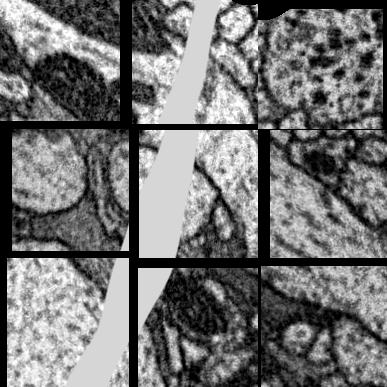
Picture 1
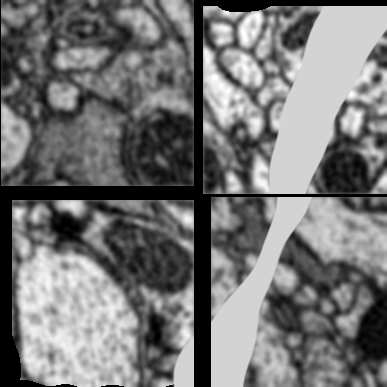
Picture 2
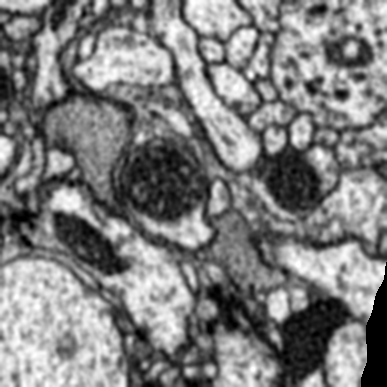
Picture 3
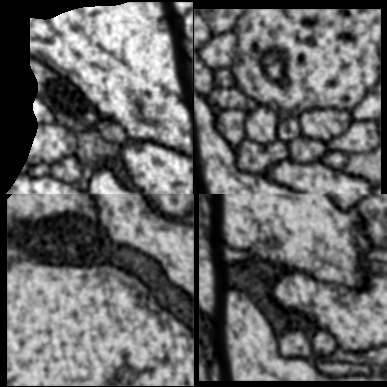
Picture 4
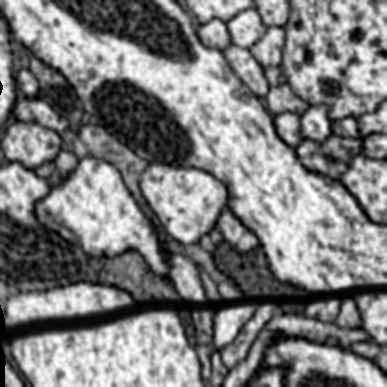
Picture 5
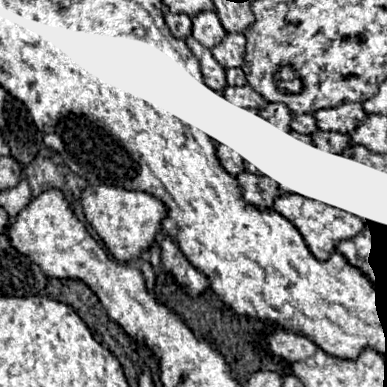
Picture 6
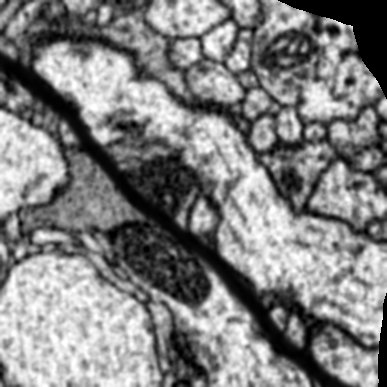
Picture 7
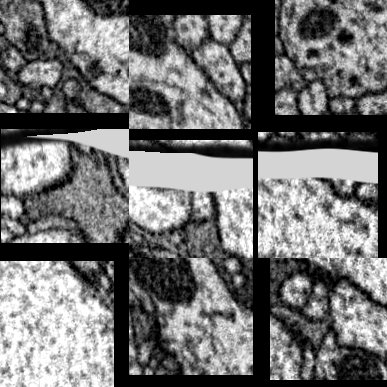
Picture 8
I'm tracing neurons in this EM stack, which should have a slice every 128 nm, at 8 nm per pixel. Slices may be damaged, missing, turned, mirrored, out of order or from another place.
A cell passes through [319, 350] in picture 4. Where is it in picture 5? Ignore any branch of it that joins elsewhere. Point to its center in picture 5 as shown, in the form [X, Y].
[350, 318]

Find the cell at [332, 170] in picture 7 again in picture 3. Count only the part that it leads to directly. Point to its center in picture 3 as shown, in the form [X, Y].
[364, 206]

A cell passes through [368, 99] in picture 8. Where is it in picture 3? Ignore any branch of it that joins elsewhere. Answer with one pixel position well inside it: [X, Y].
[385, 142]

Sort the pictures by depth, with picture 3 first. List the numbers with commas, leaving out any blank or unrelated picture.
3, 2, 7, 8, 1, 5, 6, 4

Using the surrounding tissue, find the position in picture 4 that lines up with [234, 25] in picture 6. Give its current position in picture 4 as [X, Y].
[229, 23]

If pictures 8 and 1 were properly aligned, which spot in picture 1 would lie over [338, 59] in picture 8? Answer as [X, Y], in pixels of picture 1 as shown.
[327, 92]

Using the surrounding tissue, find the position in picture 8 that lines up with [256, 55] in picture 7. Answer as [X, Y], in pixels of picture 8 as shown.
[288, 24]

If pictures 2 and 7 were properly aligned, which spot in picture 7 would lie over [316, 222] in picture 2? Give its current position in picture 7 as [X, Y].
[256, 238]

